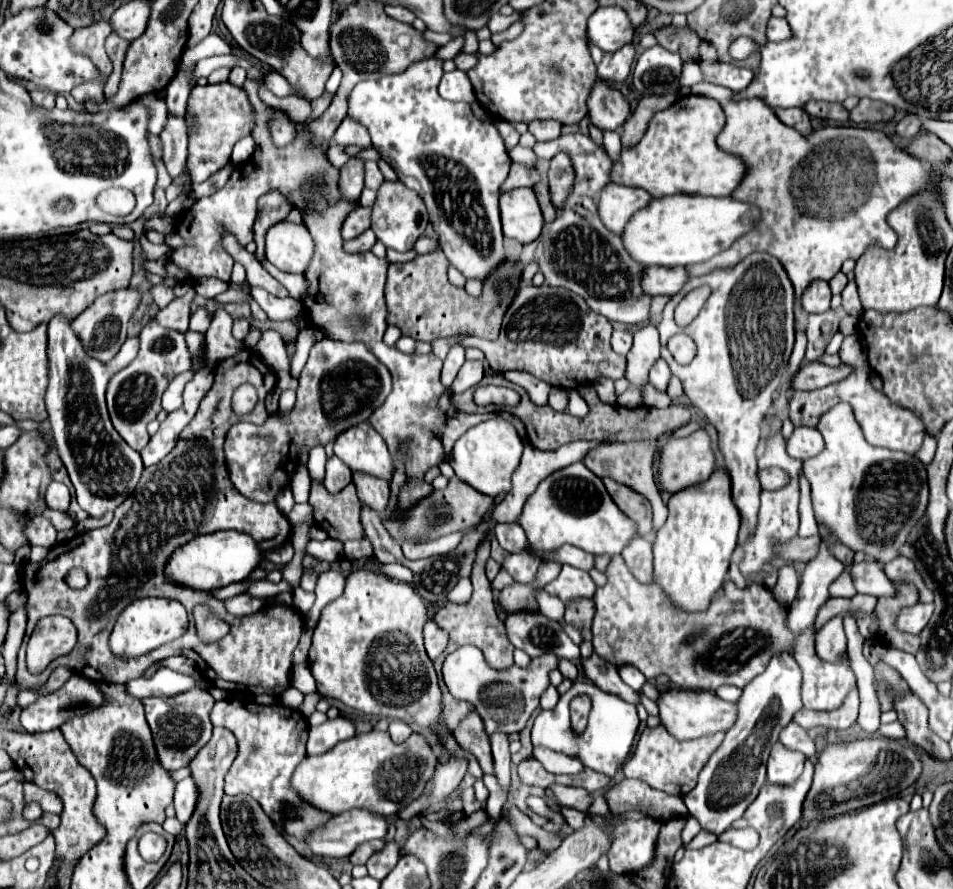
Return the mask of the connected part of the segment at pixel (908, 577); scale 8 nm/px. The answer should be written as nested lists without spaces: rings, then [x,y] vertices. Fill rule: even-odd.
[[[891,560],[885,564],[885,574],[887,578],[893,582],[893,584],[913,584],[919,592],[919,600],[921,602],[931,602],[933,600],[933,594],[929,592],[929,588],[923,584],[919,572],[915,570],[913,562],[911,560]]]

